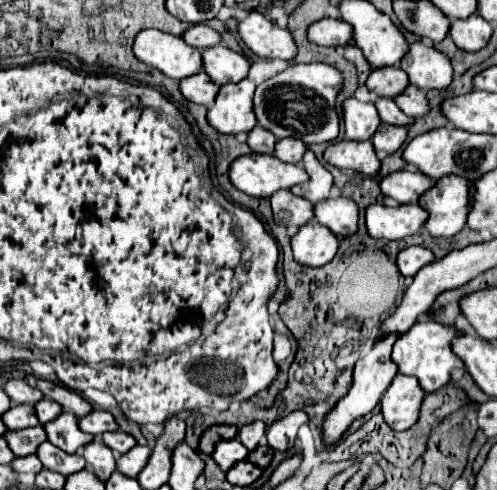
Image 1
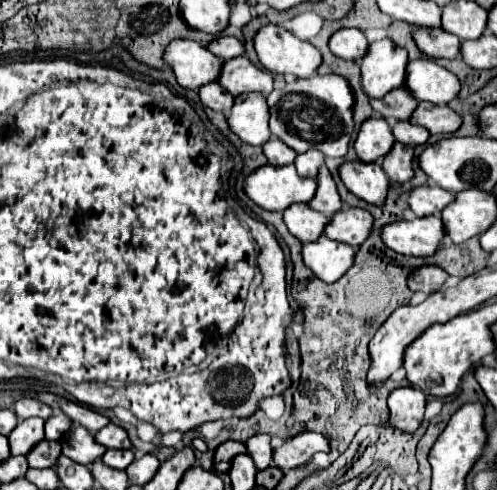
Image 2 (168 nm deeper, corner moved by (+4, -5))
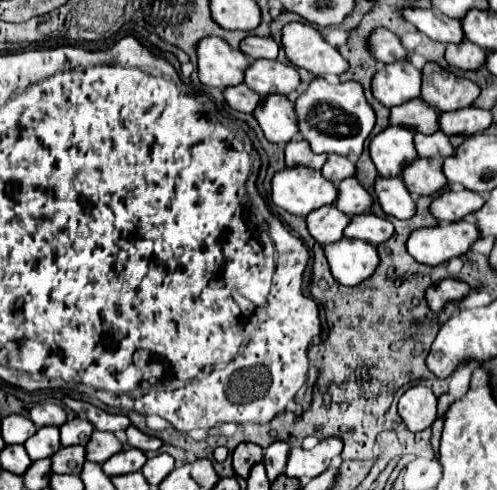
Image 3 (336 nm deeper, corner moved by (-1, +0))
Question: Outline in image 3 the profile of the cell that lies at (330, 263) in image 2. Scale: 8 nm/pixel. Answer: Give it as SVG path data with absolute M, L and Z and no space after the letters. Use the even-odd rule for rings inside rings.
M343 238L337 244L325 246L325 256L329 260L333 278L341 286L357 286L379 266L377 248L365 240Z

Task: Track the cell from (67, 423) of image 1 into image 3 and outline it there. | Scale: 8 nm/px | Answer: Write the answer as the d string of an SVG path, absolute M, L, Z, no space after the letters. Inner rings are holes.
M95 430L87 444L87 460L103 464L105 460L109 460L113 454L117 454L121 450L123 450L123 444L113 432Z

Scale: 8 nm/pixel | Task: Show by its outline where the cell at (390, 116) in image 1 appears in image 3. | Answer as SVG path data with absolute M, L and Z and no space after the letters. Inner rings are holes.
M439 130L433 136L423 136L419 132L415 132L415 148L419 152L419 156L423 158L435 158L435 156L455 156L455 148L451 146L449 138Z

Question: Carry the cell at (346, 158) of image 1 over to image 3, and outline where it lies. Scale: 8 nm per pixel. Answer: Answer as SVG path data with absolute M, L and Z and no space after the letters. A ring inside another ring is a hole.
M377 178L375 194L385 214L395 216L399 220L413 218L417 206L401 178Z

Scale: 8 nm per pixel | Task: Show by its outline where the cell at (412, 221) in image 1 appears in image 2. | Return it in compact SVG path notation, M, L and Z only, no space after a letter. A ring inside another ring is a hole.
M434 215L434 217L416 217L412 221L400 219L394 223L386 223L380 229L380 237L384 245L394 249L396 253L428 257L438 249L440 239L444 237L442 219Z

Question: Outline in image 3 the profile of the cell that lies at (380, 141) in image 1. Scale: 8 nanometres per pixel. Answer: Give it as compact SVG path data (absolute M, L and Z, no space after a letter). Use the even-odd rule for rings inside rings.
M417 158L403 172L403 182L413 196L437 196L447 188L443 162L439 158Z

